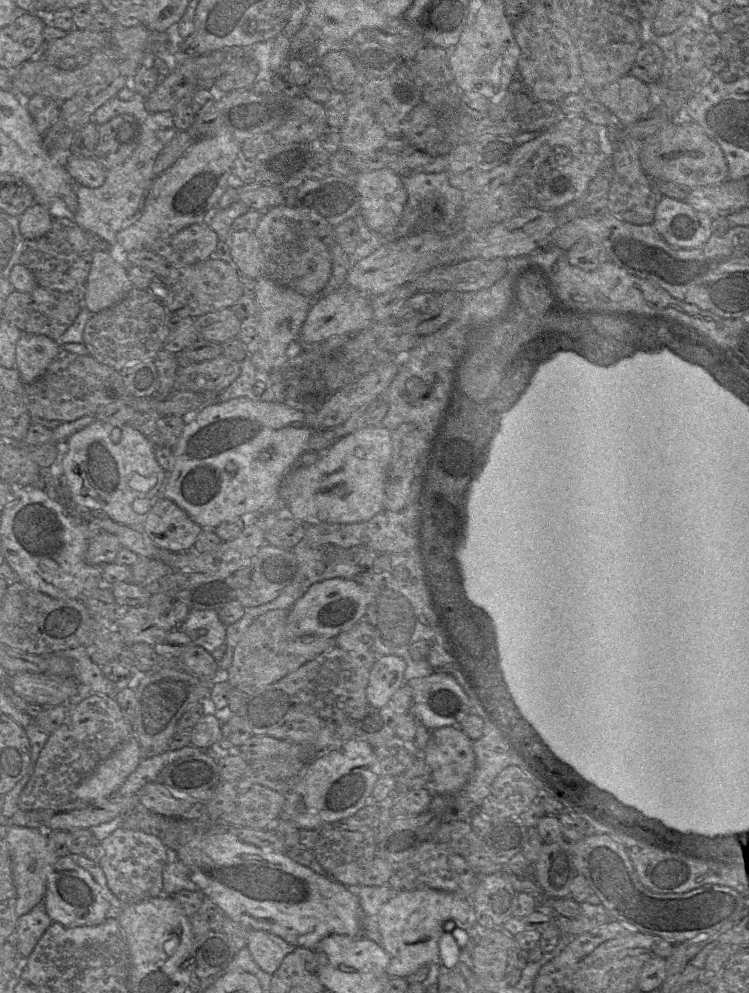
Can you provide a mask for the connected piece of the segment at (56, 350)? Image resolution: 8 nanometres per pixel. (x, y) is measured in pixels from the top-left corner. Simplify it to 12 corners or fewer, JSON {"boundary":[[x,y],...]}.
{"boundary":[[22,333],[16,369],[25,385],[43,377],[63,350]]}

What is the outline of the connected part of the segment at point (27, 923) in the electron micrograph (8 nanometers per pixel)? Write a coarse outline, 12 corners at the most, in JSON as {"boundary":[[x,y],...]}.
{"boundary":[[42,902],[20,916],[13,936],[27,958],[52,923]]}

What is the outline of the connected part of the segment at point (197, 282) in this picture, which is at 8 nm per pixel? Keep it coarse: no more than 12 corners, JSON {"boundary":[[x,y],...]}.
{"boundary":[[211,257],[171,266],[174,316],[200,317],[232,308],[244,295],[240,273]]}

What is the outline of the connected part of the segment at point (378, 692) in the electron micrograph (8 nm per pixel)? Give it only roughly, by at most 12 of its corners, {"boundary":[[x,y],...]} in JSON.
{"boundary":[[379,656],[370,670],[369,705],[384,707],[406,683],[404,660]]}

